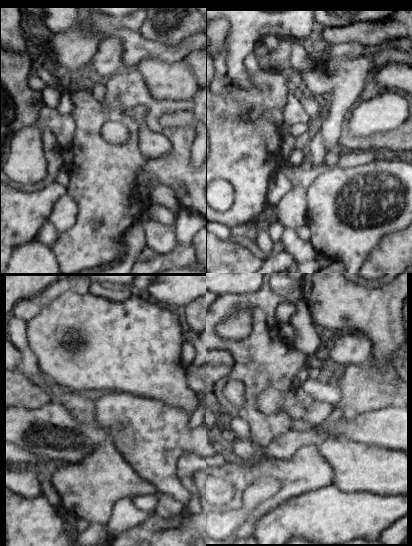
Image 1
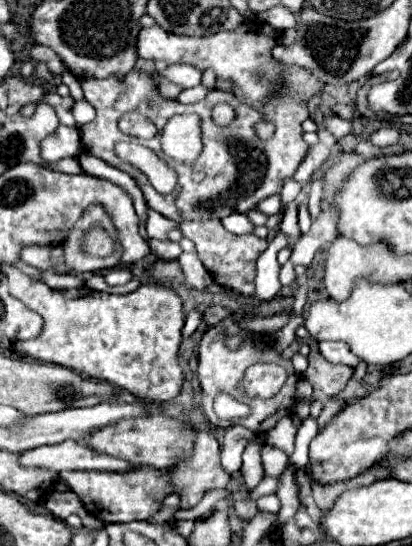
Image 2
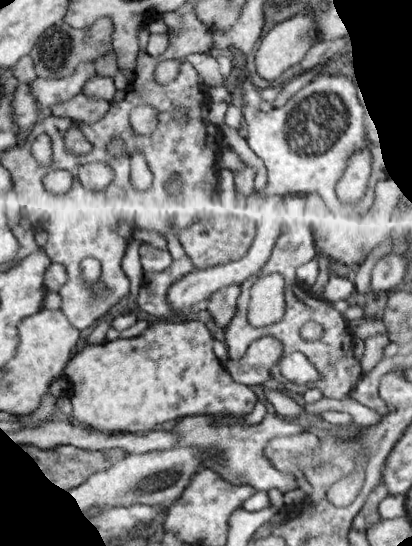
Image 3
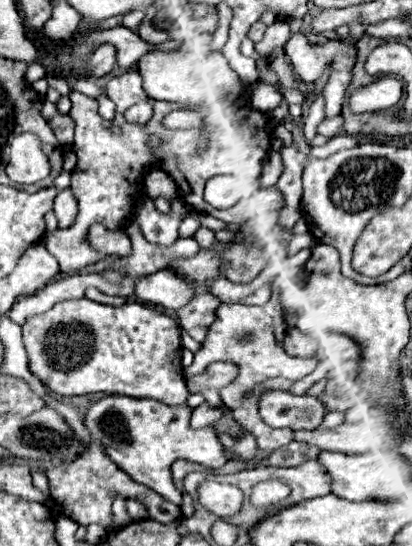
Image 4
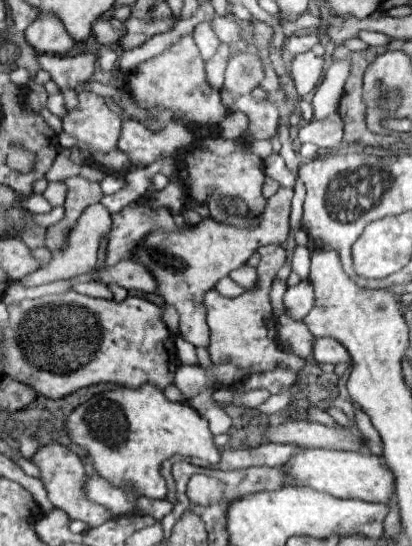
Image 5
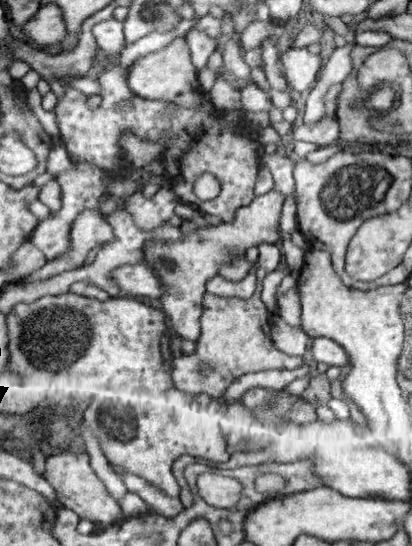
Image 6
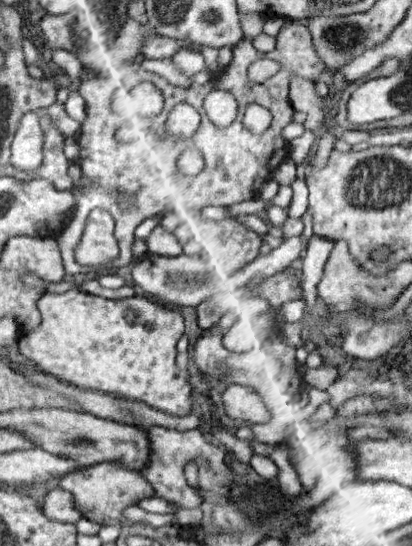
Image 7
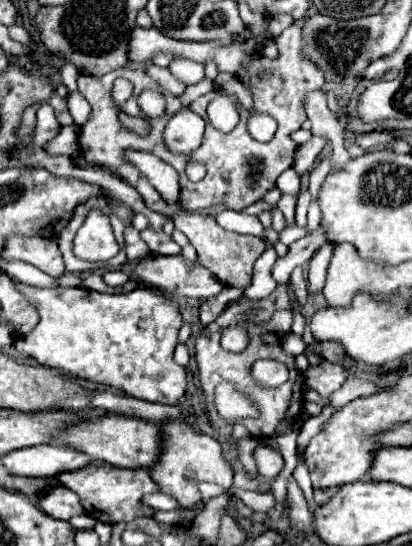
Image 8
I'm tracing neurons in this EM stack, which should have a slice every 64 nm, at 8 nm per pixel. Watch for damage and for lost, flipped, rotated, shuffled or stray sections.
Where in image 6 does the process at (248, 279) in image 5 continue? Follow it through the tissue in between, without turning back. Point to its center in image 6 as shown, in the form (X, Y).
(238, 269)

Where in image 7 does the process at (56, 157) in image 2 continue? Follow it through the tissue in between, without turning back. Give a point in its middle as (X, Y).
(71, 148)

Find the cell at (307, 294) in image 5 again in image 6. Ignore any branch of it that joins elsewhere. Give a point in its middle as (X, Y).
(289, 306)

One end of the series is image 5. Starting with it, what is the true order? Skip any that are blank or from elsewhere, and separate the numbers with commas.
5, 6, 4, 1, 3, 7, 8, 2

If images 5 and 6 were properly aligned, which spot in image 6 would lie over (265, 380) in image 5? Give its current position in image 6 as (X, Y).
(257, 380)

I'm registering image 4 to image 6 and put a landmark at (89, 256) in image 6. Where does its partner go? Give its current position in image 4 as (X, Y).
(100, 263)

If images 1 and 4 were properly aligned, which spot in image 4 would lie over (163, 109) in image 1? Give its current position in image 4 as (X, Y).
(166, 109)

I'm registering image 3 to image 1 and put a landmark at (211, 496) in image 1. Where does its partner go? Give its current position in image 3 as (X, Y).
(319, 471)

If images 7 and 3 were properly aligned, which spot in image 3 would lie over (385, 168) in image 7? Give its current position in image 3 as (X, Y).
(320, 104)

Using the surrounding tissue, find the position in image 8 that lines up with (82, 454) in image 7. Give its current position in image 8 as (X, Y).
(79, 449)

